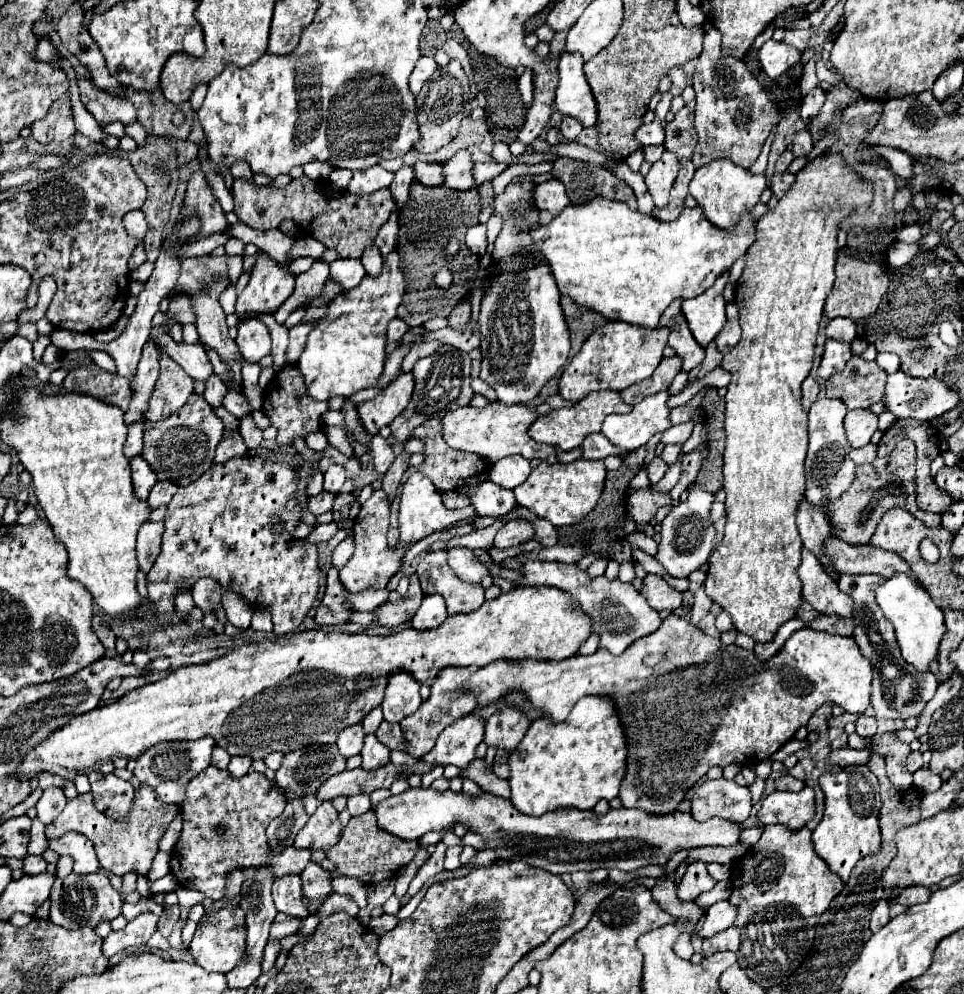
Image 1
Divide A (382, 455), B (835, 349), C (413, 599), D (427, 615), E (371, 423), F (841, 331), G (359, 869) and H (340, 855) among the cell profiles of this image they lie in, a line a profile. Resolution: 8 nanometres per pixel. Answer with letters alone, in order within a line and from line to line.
A
B
C
D
E
F
G H

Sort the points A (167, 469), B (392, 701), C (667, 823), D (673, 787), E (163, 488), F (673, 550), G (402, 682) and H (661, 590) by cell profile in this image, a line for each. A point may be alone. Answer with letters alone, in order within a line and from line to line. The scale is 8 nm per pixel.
A
B G
C
D
E
F
H

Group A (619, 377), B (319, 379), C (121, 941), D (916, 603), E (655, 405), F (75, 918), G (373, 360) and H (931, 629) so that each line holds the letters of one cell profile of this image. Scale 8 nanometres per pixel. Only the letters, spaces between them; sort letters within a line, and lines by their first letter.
A
B G
C
D H
E
F

